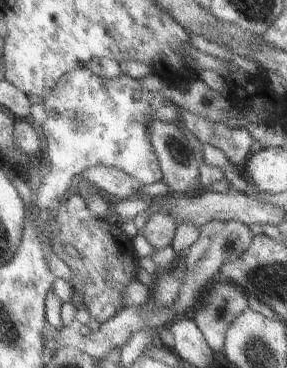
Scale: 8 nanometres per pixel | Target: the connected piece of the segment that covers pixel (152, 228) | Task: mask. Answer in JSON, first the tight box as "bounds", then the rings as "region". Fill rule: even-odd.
{"bounds":[137,213,175,250],"region":[[[148,213],[138,221],[137,233],[157,250],[171,244],[175,227],[175,221],[170,216]]]}

